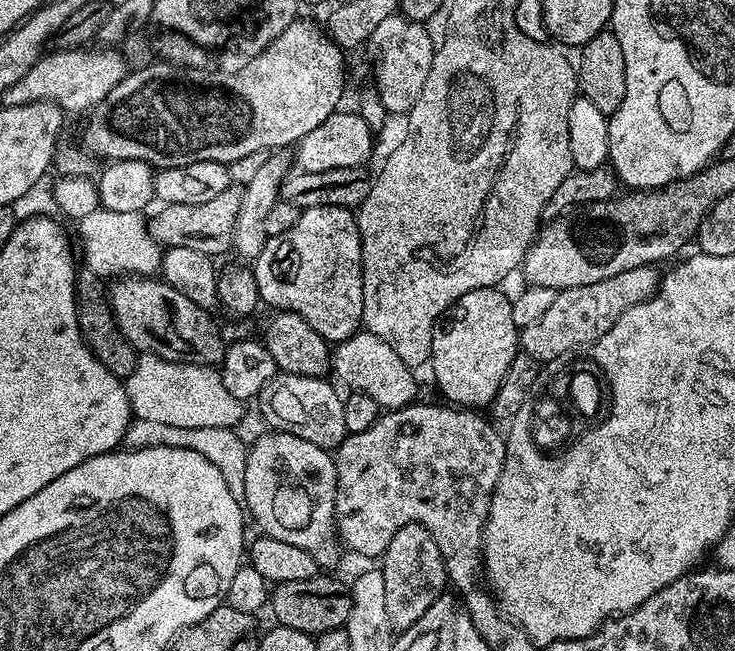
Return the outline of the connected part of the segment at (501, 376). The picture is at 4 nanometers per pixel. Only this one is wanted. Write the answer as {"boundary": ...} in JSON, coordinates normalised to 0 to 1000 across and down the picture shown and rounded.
{"boundary":[[[679,441],[639,445],[639,452],[629,452],[619,467],[610,475],[607,484],[593,501],[588,521],[585,567],[593,576],[593,590],[605,608],[605,616],[631,630],[653,630],[653,625],[668,622],[669,613],[686,590],[688,568],[694,568],[694,556],[705,545],[705,507],[699,501],[697,461],[680,450]]]}

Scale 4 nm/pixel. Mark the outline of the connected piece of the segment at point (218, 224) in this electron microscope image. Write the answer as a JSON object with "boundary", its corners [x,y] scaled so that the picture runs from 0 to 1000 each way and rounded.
{"boundary":[[[317,286],[302,292],[286,310],[269,310],[268,313],[224,313],[214,318],[207,338],[200,339],[201,358],[216,375],[219,382],[237,378],[253,378],[257,384],[269,384],[275,390],[290,396],[298,396],[306,386],[312,386],[316,361],[318,359],[318,341],[324,341],[324,316],[327,315],[328,290]]]}

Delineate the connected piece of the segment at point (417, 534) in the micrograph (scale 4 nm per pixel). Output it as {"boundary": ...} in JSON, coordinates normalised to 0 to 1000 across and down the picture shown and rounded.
{"boundary":[[[554,805],[531,826],[531,839],[525,839],[520,856],[520,877],[525,894],[525,949],[531,952],[535,972],[551,971],[597,916],[605,914],[610,883],[604,868],[601,845],[596,845],[596,833],[573,805]]]}

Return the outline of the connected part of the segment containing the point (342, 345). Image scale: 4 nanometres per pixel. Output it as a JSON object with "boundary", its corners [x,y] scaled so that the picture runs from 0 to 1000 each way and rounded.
{"boundary":[[[491,507],[476,519],[461,524],[450,536],[450,570],[480,602],[491,602],[517,622],[522,630],[552,627],[567,613],[566,578],[562,567],[520,519],[506,510]]]}

